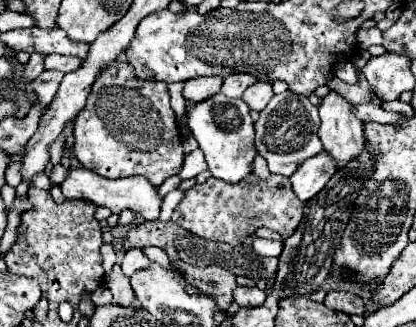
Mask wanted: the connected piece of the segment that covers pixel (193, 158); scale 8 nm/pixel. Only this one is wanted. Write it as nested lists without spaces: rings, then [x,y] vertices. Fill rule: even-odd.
[[[194,149],[192,153],[188,153],[184,157],[184,167],[180,171],[180,179],[192,179],[206,169],[208,169],[208,165],[204,163],[204,153],[200,149]]]

